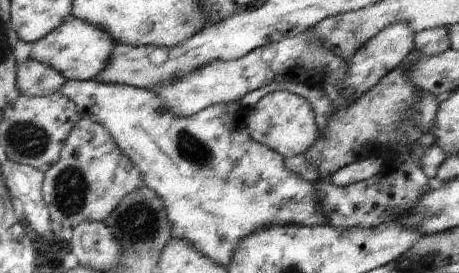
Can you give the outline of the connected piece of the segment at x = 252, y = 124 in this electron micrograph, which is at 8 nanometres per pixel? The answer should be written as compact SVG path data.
M275 91L263 96L245 116L245 126L255 142L264 144L284 158L303 155L310 150L320 132L311 104L305 98L289 91Z

